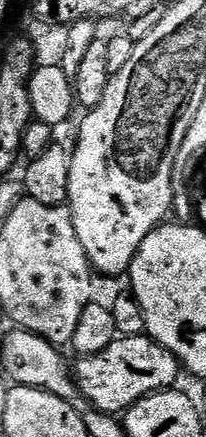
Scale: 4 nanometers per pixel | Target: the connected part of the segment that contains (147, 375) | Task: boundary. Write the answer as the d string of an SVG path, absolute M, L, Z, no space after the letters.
M116 336L113 343L109 343L104 350L99 353L83 355L78 358L79 362L74 362L73 376L75 385L79 389L79 396L87 400L88 406L99 410L100 413L110 413L112 415L122 414L124 411L135 405L142 397L147 397L150 393L159 393L162 389L172 388L176 384L181 366L171 352L165 347L161 347L152 337L121 337Z

